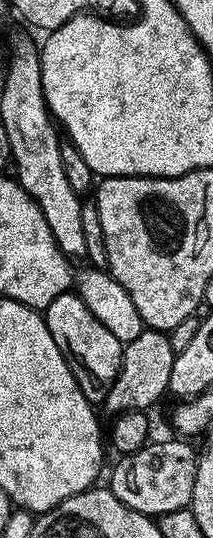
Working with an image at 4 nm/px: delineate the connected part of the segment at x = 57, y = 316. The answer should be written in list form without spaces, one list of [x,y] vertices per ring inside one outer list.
[[[67,292],[56,296],[56,300],[46,306],[44,317],[48,332],[52,332],[52,340],[56,340],[56,348],[60,348],[76,384],[80,384],[80,392],[84,392],[91,404],[105,403],[116,380],[116,372],[120,372],[124,344],[116,340],[116,336],[112,336],[112,332],[108,332],[108,328],[104,328],[96,316],[92,316],[77,293]]]

